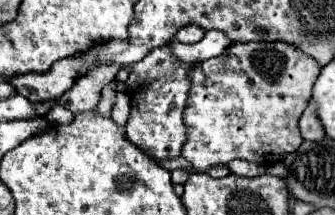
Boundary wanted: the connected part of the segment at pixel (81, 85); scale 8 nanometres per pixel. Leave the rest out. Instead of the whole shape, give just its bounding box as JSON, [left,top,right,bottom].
[33,64,121,117]

